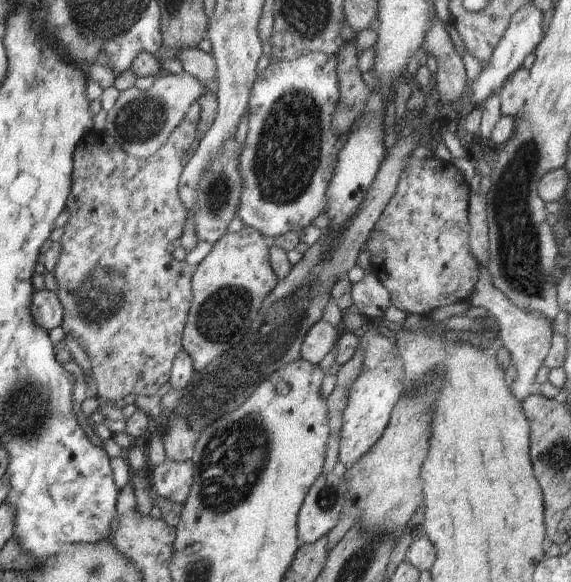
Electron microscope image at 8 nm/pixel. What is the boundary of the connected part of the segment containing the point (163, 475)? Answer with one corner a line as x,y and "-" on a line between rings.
166,459
163,463
154,466
150,473
156,497
162,496
176,504
182,504
188,498
194,482
193,463
190,460
174,462

